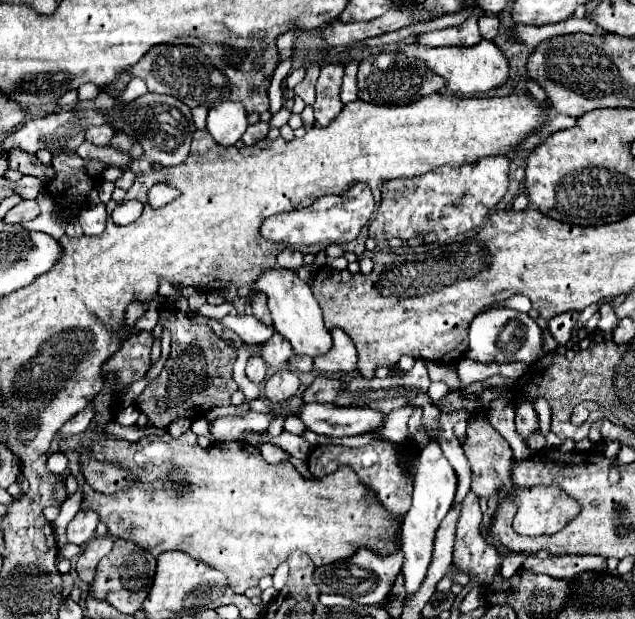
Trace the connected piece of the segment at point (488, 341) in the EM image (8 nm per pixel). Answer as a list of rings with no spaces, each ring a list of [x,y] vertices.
[[[491,308],[483,314],[477,314],[469,326],[469,348],[465,358],[483,364],[505,364],[505,362],[523,362],[531,366],[537,358],[543,356],[543,342],[541,342],[541,328],[529,314],[521,314],[511,308]]]

